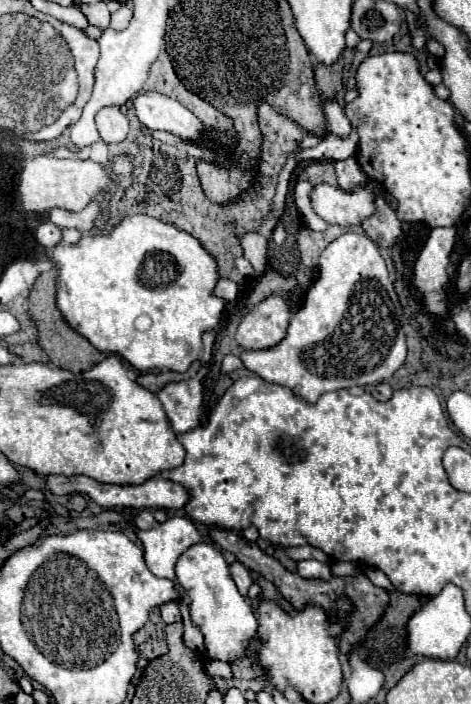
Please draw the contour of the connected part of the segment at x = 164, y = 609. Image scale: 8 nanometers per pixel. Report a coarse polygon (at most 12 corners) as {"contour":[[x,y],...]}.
{"contour":[[175,603],[161,605],[161,615],[167,625],[181,621]]}

